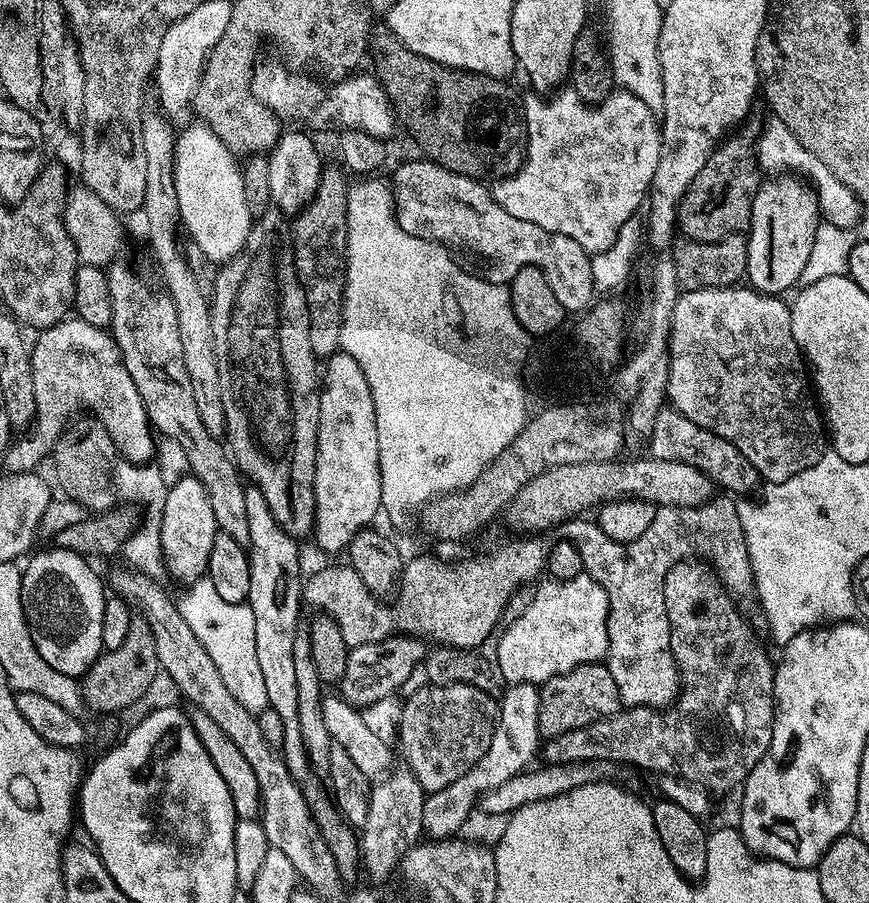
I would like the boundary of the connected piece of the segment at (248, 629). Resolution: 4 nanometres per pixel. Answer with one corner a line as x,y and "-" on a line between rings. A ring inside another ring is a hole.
207,578
195,581
191,587
184,597
179,597
180,613
182,618
186,618
186,626
194,630
198,642
206,646
206,654
214,658
214,666
218,666
222,682
226,682
226,687
231,692
236,692
237,689
241,693
248,692
255,684
257,689
263,690
266,678
259,676
256,671
258,650
254,644
254,610
247,602
226,602
226,598
222,598
222,594
214,590
214,582

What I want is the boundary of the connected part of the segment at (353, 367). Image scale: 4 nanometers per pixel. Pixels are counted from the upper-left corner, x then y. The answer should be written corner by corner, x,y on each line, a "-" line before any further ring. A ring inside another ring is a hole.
342,350
332,353
326,360
328,369
324,372
324,384
320,388
320,413
318,414
318,446
316,447
316,475
321,485
325,484
328,488
348,488
351,484
371,485
372,473
377,471
380,466
378,458
378,426
376,425
376,415
374,414
374,398
370,394
370,382
366,382
366,374
362,374
362,366
358,366
358,362
354,362
354,358
350,358
350,354
346,354

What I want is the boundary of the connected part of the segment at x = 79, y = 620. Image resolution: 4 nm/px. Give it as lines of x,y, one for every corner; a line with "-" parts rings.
50,547
49,552
40,552
28,565
23,565
20,581
22,582
22,606
28,627
32,630
32,641
46,663
54,666
67,676
83,677
92,664
105,651
103,644
103,612
106,599
106,584
87,564
89,562
78,552
70,549

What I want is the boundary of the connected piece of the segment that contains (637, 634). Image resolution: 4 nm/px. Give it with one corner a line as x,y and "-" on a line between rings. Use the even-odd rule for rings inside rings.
720,494
715,498
708,500
704,503
704,512
700,512
700,516
692,516
692,512
664,512
664,516
660,516
660,520
654,520
656,522
656,528
652,528
652,532
648,532
648,536
644,534
644,540
638,538
640,544
636,541
629,544
619,544
614,542
610,538
606,538
606,534
602,534
602,530
597,526
595,519
592,518
577,518
574,520
568,520
565,524
560,525
558,529
559,539
568,540
578,550
578,554
582,554
582,562
584,563
584,572
590,575
598,581
602,586
602,590
606,590
608,595
609,605
613,609
620,608
620,612
616,610
609,611
608,614
608,655
606,657
606,663
610,674
614,677
614,686
618,686
618,694
620,695
620,703
624,706
631,706
634,708
656,708
663,709
666,705
669,705
677,695
678,691
678,679
677,668
675,664
675,658
672,657
671,644
670,644
670,632
671,628
668,625
667,610
664,605
663,596
663,584
666,578
667,572
672,566
680,561
687,561
689,558
700,557
705,561
710,562
711,567
714,569
716,575
718,575
721,583
727,588
729,593
744,596
753,591
754,581
752,578
752,563
750,562
750,554
748,553
748,547
746,546
746,538
742,534
742,522
738,522
738,510
736,509
736,500
731,495

